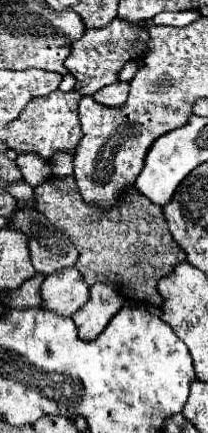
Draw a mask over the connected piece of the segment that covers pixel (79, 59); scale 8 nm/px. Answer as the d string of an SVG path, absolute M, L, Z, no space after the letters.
M115 18L105 28L87 30L81 40L75 40L75 44L71 46L71 56L65 60L65 66L77 80L75 90L81 96L91 96L99 88L113 84L127 60L139 60L147 54L147 36L147 26L135 26L127 22L123 24L123 20L119 18Z

